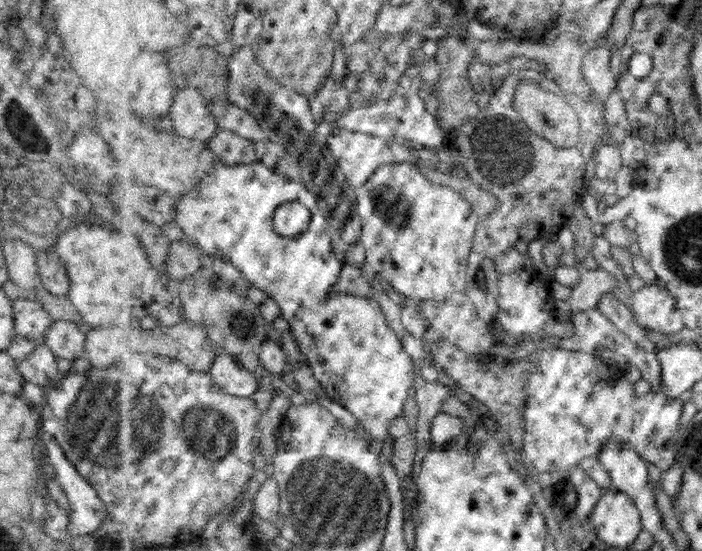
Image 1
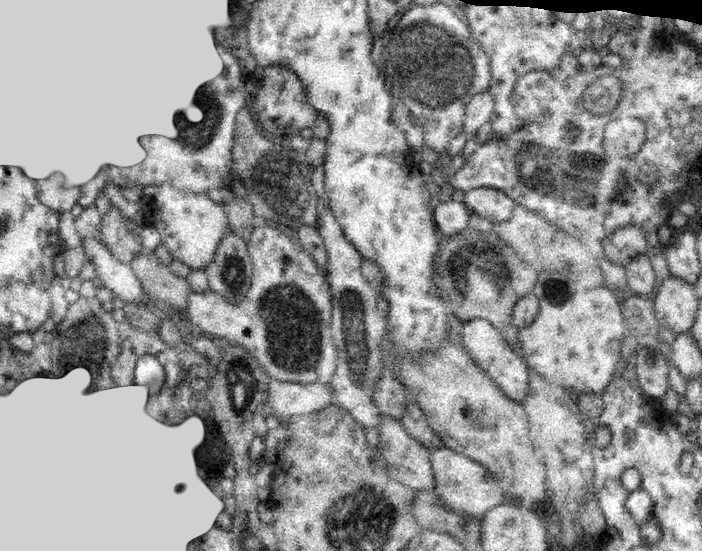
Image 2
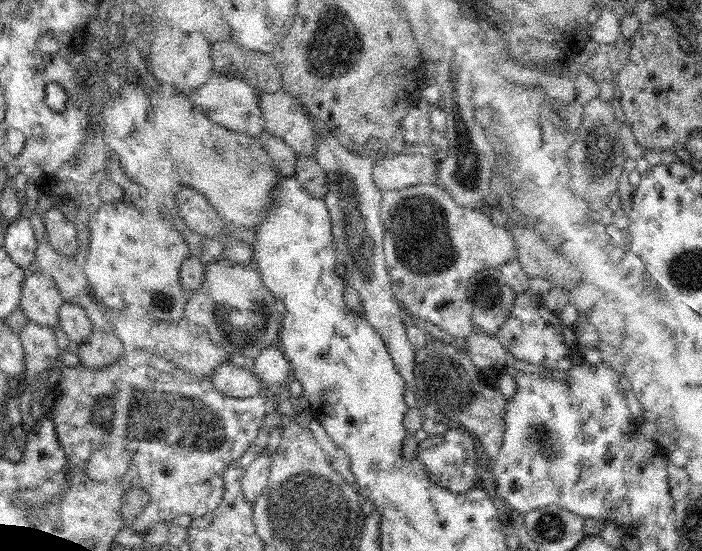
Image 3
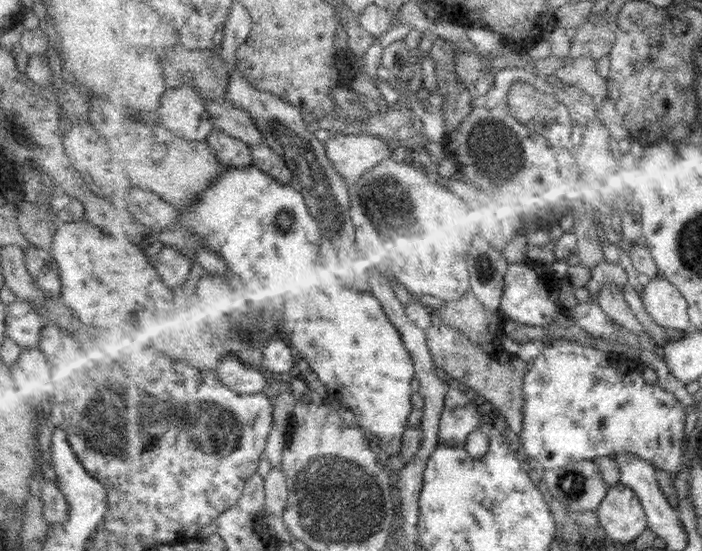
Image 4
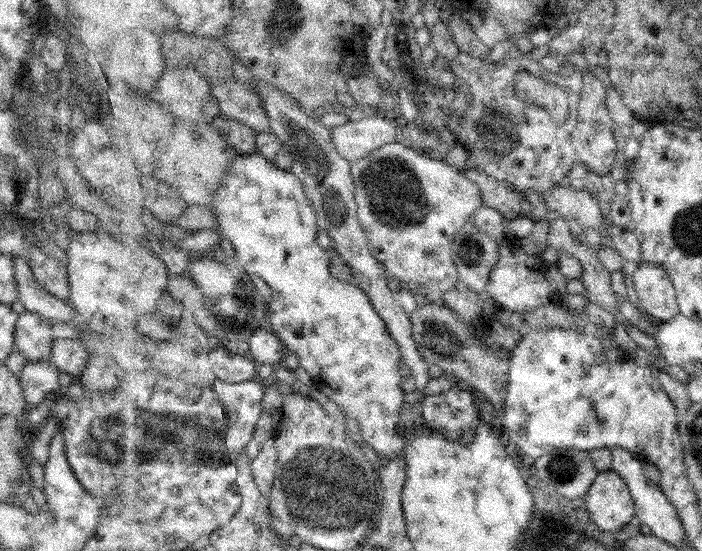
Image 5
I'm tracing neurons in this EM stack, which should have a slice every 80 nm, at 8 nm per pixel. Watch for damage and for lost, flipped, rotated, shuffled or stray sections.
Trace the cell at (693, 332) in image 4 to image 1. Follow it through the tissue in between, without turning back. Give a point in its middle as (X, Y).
(683, 365)

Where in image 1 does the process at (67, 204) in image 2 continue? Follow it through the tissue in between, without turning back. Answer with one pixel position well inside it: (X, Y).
(657, 308)

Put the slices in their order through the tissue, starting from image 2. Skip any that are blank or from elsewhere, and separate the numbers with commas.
2, 3, 5, 4, 1

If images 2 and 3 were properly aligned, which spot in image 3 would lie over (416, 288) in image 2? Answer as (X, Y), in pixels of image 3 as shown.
(300, 290)

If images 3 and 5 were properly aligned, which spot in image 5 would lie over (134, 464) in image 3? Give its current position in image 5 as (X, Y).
(150, 488)

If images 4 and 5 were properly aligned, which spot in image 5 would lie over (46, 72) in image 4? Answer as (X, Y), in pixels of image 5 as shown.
(57, 83)

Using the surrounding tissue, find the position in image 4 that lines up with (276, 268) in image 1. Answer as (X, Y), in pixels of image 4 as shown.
(270, 273)

